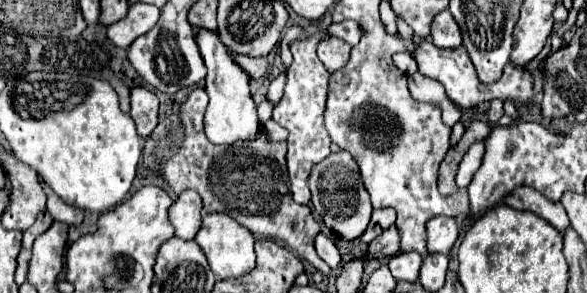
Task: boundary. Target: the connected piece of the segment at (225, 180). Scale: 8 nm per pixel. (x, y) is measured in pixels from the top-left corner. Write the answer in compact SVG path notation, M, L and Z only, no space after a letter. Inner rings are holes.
M195 87L187 101L179 109L179 117L185 129L181 147L159 165L159 175L179 195L185 189L193 189L203 199L207 213L225 213L247 227L253 235L275 239L295 251L301 259L309 261L315 269L327 271L327 265L319 259L313 247L313 239L319 233L319 225L307 205L299 205L289 195L289 175L285 167L285 141L271 141L267 129L261 125L257 139L237 141L229 147L213 145L203 133L201 103L207 103L207 93Z

